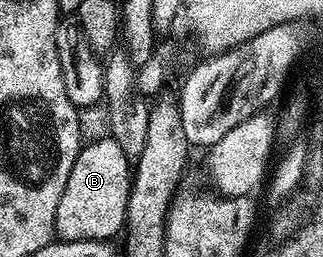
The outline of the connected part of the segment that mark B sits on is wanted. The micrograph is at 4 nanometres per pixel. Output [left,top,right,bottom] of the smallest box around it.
[54,135,132,241]

